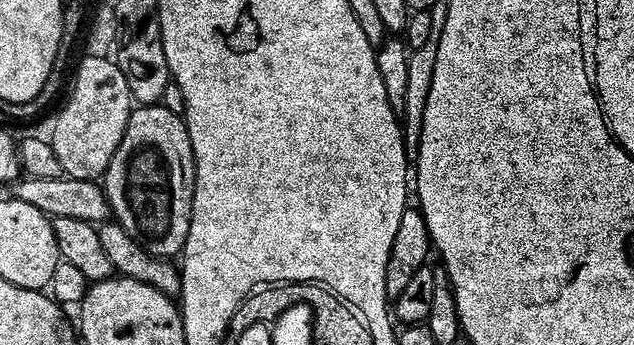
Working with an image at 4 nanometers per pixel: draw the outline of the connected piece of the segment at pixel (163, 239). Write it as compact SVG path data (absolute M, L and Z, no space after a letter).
M161 102L134 107L127 130L123 130L123 142L119 142L119 150L115 150L103 177L112 219L128 236L140 237L141 247L147 249L149 255L180 257L193 213L193 181L193 147L184 119L167 110Z

